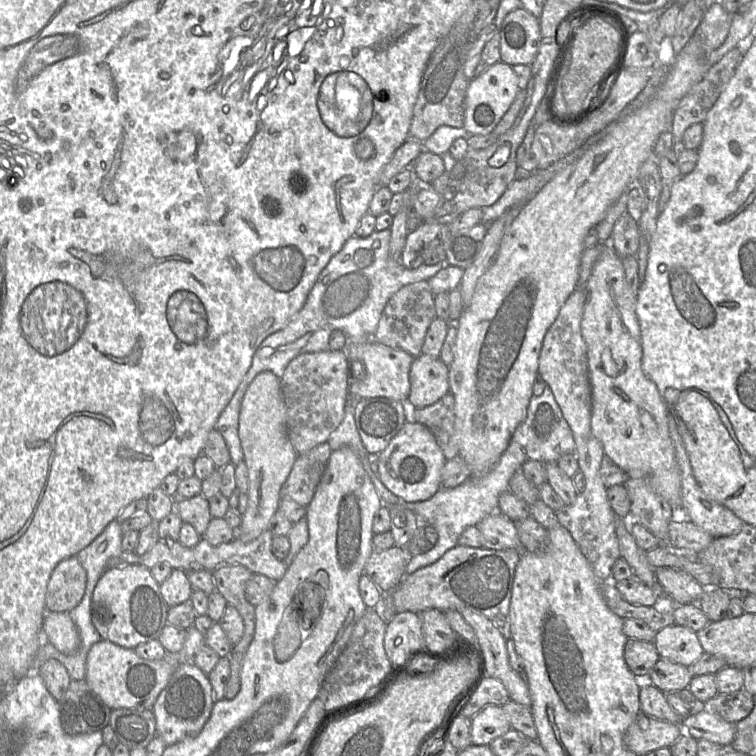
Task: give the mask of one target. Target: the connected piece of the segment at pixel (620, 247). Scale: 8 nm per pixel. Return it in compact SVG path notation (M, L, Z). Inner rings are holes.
M625 212L616 221L608 244L619 258L635 256L639 249L640 236L638 223Z

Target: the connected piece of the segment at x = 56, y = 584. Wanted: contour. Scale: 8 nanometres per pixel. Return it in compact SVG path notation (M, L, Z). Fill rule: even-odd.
M76 556L58 563L48 581L46 610L70 612L81 601L86 589L87 574Z

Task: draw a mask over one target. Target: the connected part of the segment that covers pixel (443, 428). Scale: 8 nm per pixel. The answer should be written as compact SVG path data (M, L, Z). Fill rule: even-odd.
M451 392L430 406L415 408L413 417L415 422L425 425L432 432L446 460L458 455L454 428L454 397Z

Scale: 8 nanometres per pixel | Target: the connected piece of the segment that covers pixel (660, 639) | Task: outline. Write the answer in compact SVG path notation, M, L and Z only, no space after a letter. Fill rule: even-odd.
M675 624L657 632L653 643L660 658L685 667L691 666L704 653L696 632Z

